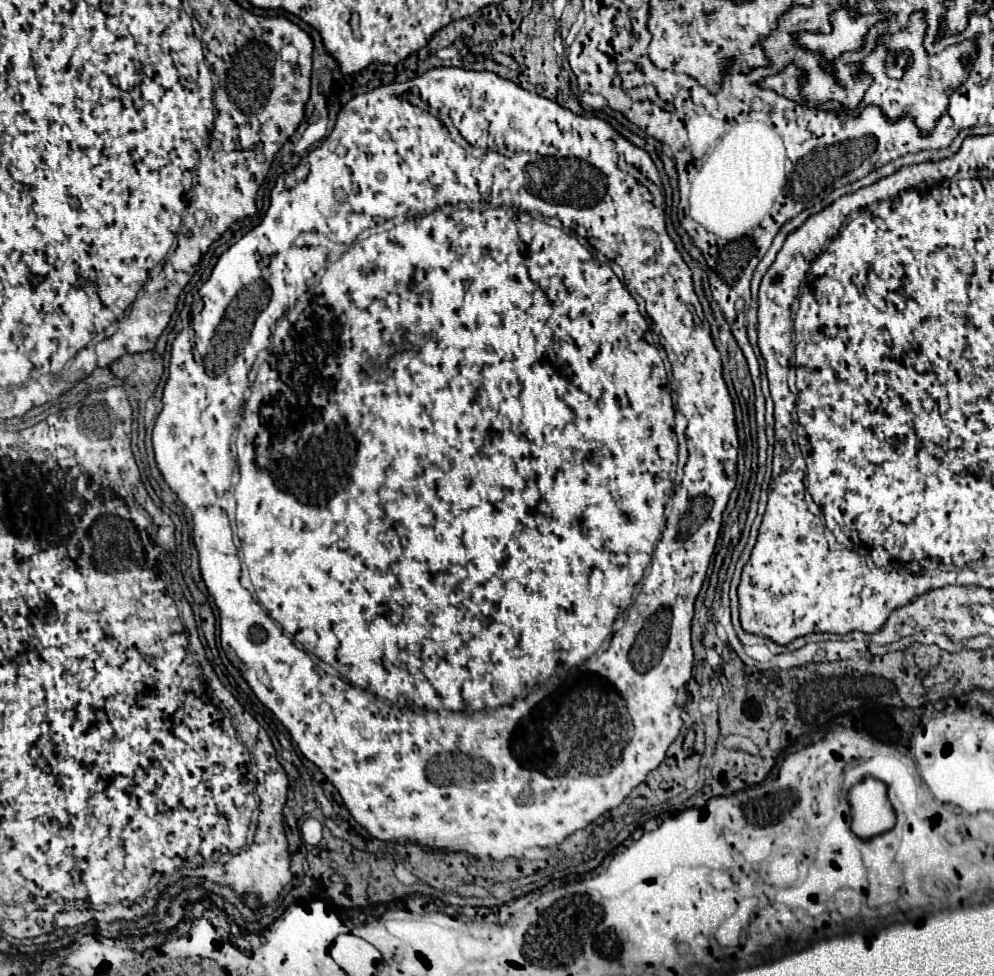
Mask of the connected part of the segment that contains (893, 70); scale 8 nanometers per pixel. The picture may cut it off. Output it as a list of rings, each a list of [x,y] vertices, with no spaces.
[[[914,13],[910,17],[908,29],[880,39],[878,49],[872,51],[862,63],[862,69],[874,77],[874,83],[866,91],[864,103],[860,103],[860,107],[880,105],[884,115],[888,115],[890,119],[898,119],[900,115],[912,115],[920,131],[928,133],[932,131],[936,119],[944,115],[948,107],[948,95],[968,77],[968,69],[962,65],[962,59],[972,55],[974,45],[972,41],[964,41],[930,57],[922,47],[924,31],[926,23],[922,19],[922,13]]]

